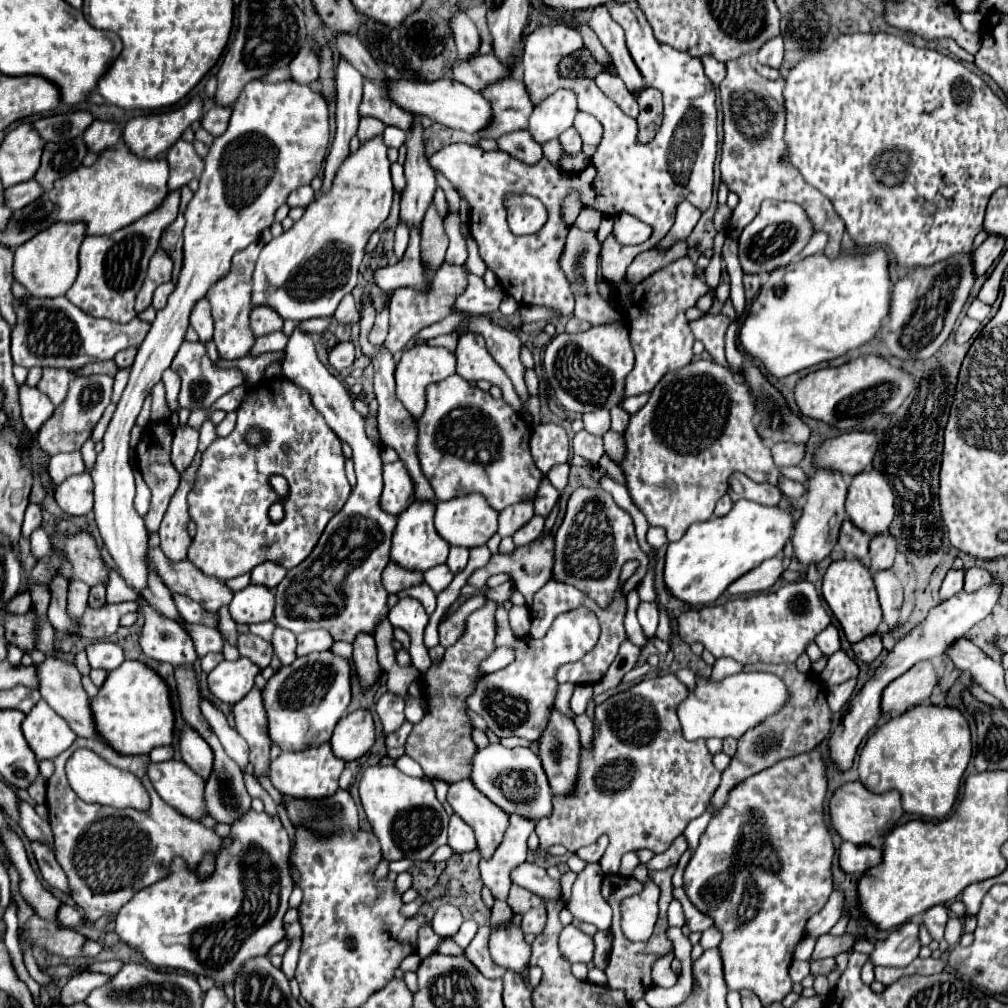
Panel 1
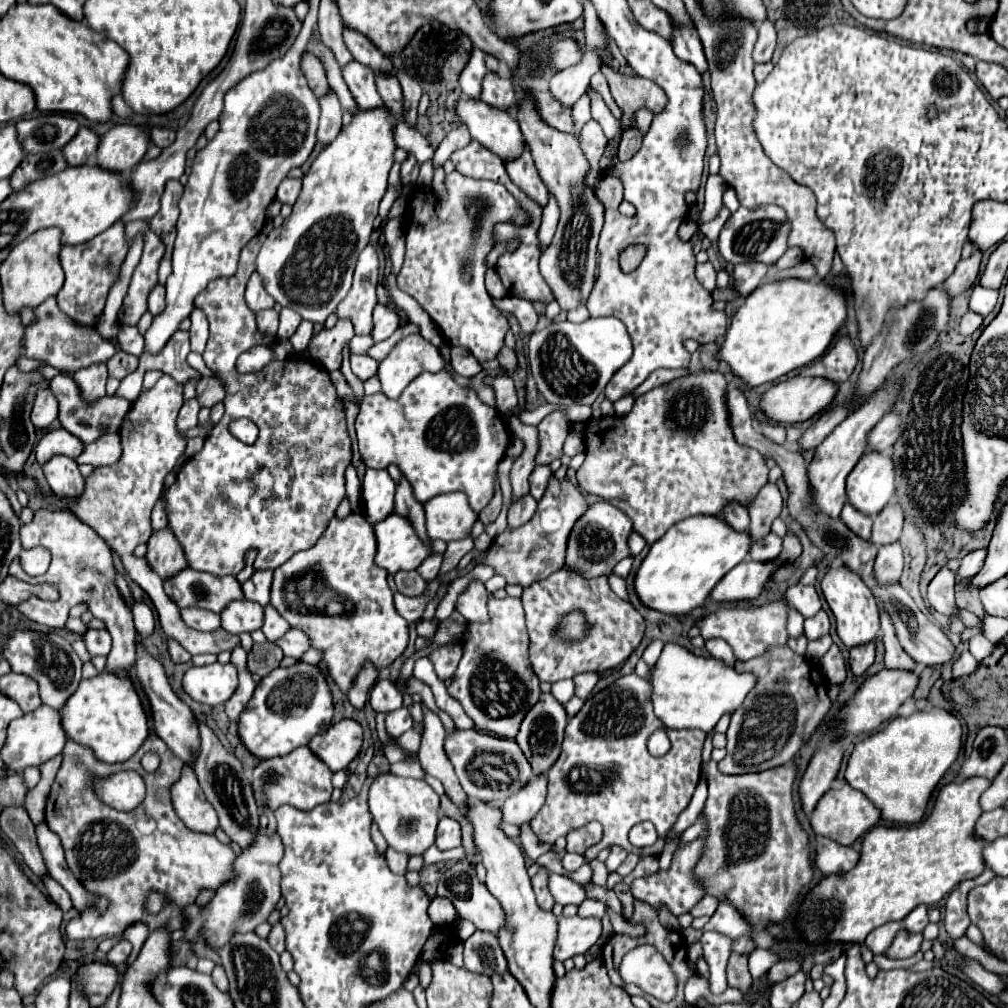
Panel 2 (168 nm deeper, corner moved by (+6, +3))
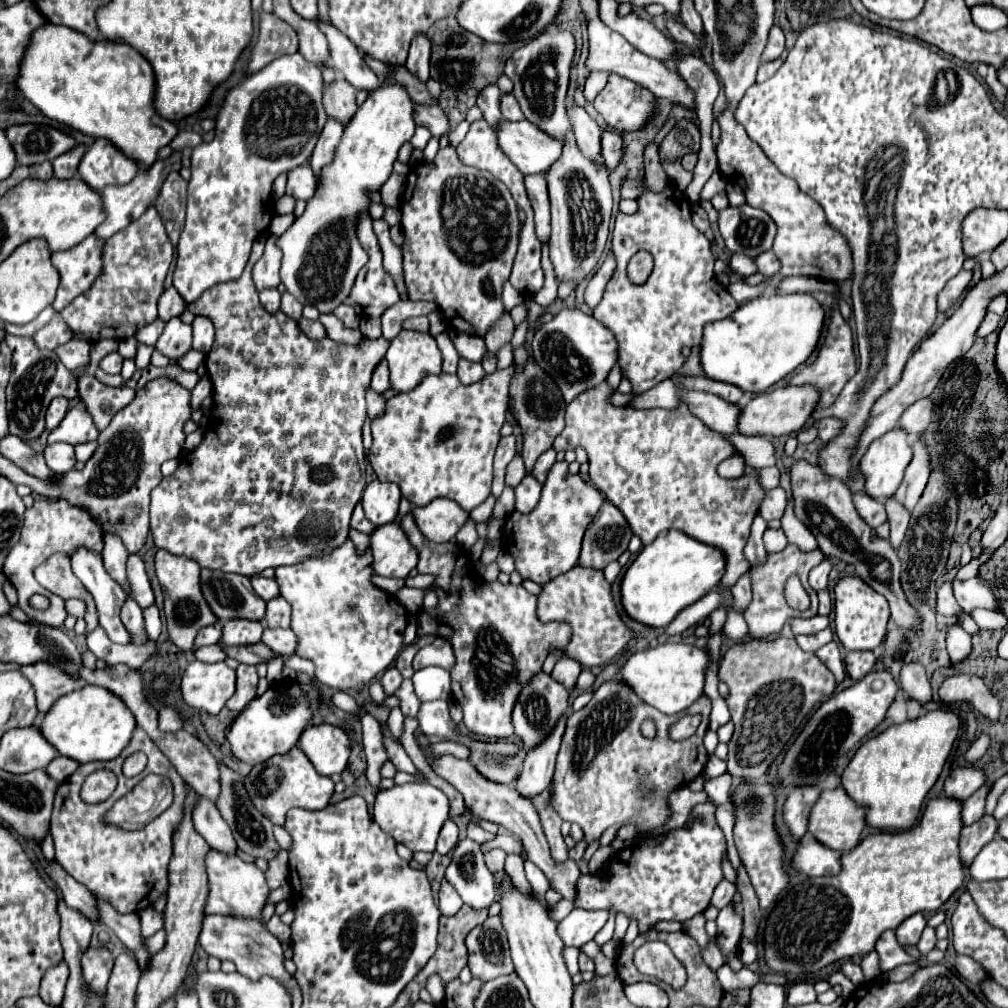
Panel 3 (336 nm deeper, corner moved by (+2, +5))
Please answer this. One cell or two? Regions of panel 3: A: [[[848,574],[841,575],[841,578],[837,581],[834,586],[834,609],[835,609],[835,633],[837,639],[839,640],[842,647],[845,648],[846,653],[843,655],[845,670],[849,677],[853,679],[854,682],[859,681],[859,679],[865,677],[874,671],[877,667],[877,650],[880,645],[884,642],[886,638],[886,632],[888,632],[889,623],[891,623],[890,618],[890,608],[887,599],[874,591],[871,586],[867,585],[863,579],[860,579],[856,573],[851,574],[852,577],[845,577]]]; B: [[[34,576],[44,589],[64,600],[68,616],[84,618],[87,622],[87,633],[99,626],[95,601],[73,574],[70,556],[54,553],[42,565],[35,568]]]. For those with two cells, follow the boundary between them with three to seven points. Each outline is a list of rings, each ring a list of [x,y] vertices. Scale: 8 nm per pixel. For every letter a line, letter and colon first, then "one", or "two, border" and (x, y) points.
A: two, border (846, 652), (848, 650), (873, 650), (876, 652)
B: two, border (64, 600), (71, 597), (79, 598), (85, 605), (84, 617)

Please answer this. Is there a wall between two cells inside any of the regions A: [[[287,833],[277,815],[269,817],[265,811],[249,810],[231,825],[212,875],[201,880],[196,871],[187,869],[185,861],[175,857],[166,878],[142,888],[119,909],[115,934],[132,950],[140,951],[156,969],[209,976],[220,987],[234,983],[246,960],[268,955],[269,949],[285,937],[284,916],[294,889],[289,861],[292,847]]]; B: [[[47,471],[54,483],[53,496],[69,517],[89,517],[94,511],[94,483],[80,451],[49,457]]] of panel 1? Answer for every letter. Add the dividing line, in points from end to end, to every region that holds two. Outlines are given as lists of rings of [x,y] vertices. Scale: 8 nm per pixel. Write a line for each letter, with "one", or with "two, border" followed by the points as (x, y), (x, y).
A: one
B: two, border (86, 471), (70, 474), (54, 485)

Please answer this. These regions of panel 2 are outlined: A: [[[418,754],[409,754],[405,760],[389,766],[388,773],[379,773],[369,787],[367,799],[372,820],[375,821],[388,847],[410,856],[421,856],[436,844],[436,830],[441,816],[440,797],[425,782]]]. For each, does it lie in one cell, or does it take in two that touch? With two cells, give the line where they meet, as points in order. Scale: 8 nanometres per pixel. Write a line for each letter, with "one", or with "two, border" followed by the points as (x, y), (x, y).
A: two, border (388, 772), (405, 776), (422, 780)

